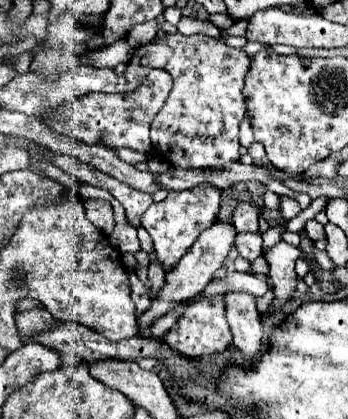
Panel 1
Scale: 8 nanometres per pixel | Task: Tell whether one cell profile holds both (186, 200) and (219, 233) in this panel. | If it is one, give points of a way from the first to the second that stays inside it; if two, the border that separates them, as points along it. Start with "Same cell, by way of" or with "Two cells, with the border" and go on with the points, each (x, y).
Two cells, with the border (165, 271), (171, 271), (180, 261), (180, 258), (185, 256), (186, 252), (196, 243), (198, 236), (217, 222)

